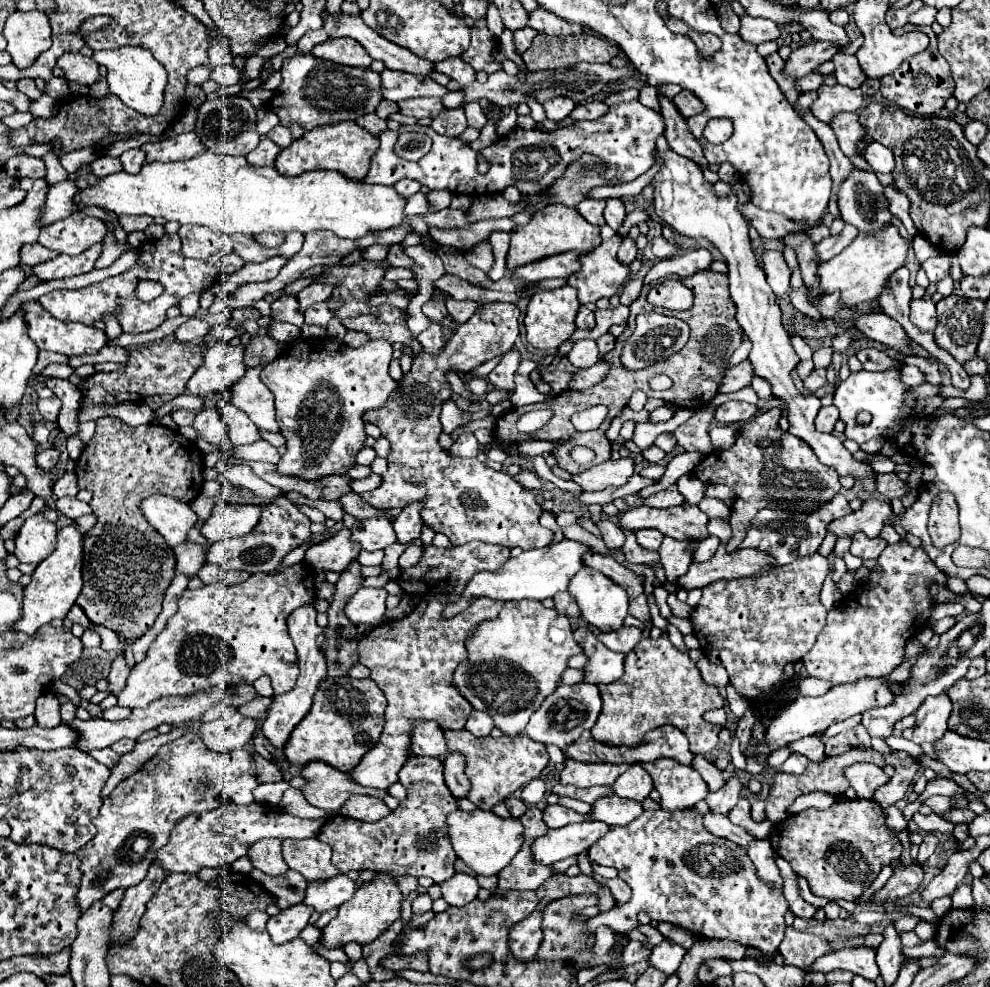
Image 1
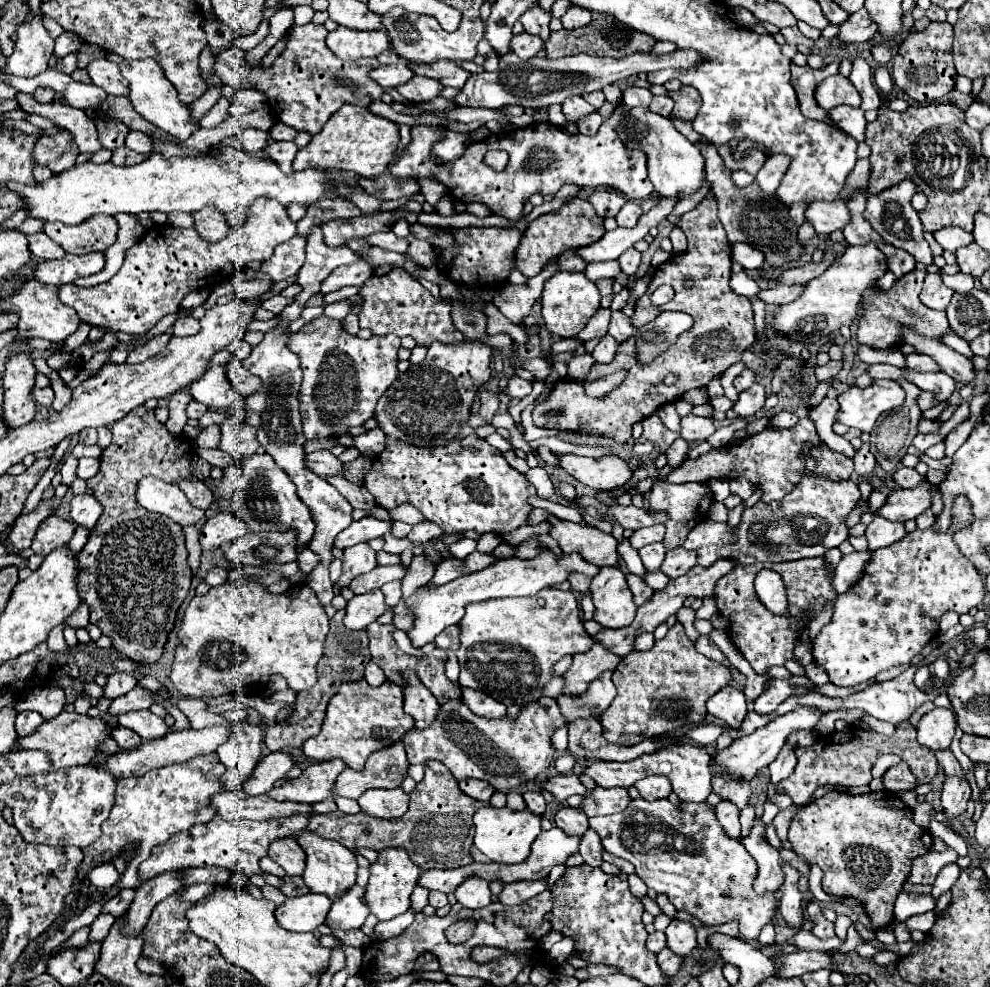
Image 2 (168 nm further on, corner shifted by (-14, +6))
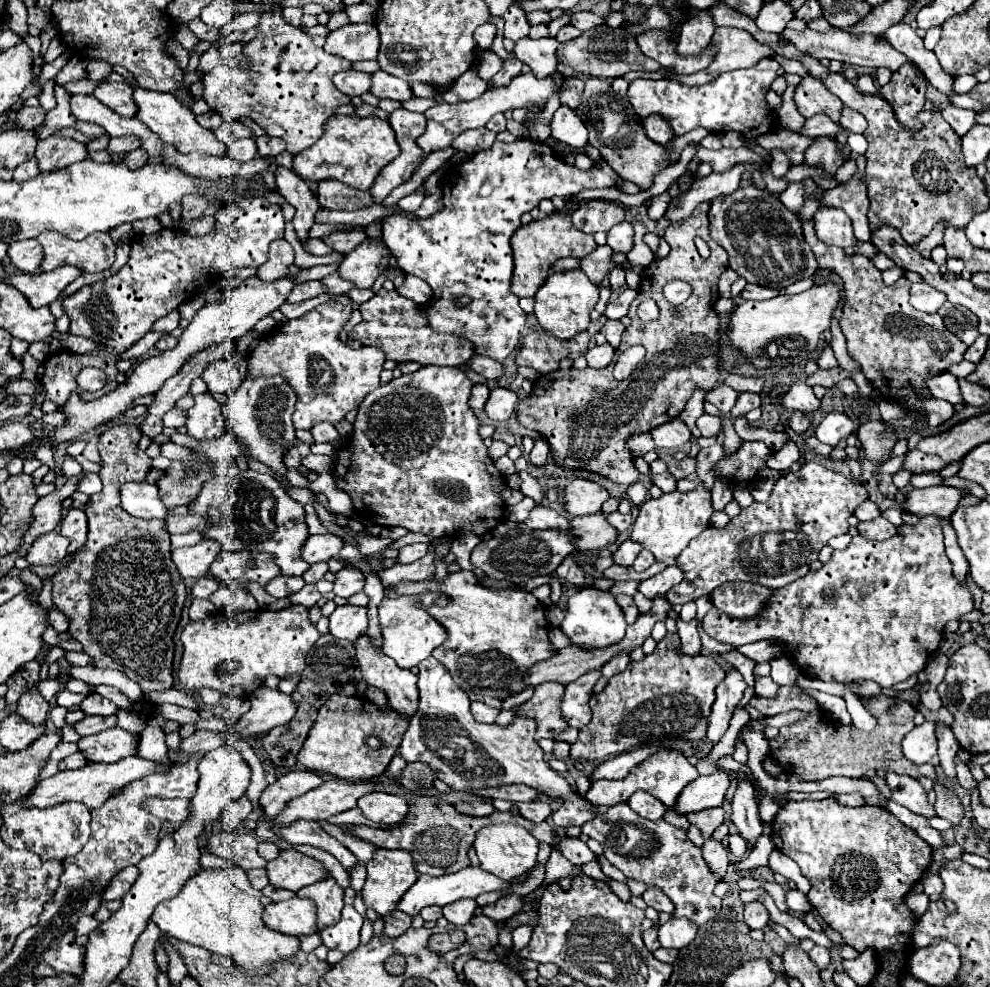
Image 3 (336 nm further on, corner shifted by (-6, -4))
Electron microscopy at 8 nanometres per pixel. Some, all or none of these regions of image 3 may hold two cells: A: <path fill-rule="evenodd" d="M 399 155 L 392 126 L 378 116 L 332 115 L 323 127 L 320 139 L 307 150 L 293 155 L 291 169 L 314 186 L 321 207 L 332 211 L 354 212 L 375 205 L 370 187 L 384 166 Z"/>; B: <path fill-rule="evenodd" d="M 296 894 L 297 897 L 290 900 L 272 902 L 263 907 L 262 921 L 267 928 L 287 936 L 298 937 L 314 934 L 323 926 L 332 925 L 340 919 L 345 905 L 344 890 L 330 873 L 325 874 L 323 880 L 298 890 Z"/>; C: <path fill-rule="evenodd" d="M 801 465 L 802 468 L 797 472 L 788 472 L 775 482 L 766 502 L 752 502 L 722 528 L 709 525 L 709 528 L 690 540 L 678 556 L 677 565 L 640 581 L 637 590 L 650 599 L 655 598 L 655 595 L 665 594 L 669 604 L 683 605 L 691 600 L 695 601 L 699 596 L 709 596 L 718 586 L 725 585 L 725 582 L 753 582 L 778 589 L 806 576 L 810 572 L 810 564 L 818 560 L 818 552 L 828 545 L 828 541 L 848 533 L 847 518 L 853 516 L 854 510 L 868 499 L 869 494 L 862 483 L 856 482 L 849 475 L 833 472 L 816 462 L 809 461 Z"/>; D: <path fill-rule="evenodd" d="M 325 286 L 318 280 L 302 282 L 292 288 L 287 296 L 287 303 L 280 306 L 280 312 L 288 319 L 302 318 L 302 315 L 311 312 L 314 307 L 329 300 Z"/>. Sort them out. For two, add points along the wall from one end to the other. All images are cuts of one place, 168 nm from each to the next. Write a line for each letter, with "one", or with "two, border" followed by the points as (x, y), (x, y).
A: two, border (314, 184), (323, 179), (337, 179), (358, 189), (369, 190)
B: two, border (297, 897), (309, 898), (313, 902), (317, 915), (317, 930)
C: two, border (677, 565), (683, 572), (683, 578), (665, 595)
D: two, border (326, 295), (316, 295), (300, 302), (287, 303)

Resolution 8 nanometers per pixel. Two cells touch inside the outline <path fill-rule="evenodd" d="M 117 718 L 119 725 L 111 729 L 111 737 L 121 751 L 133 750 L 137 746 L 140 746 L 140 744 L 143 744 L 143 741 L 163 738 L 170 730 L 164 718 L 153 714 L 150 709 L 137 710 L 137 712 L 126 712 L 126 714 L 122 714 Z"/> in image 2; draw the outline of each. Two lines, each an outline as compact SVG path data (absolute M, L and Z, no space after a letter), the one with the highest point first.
M150 709L126 712L117 718L119 726L134 730L143 738L143 741L163 738L170 730L164 718L153 714Z
M119 725L111 729L111 737L121 751L133 750L143 744L143 738L138 733Z

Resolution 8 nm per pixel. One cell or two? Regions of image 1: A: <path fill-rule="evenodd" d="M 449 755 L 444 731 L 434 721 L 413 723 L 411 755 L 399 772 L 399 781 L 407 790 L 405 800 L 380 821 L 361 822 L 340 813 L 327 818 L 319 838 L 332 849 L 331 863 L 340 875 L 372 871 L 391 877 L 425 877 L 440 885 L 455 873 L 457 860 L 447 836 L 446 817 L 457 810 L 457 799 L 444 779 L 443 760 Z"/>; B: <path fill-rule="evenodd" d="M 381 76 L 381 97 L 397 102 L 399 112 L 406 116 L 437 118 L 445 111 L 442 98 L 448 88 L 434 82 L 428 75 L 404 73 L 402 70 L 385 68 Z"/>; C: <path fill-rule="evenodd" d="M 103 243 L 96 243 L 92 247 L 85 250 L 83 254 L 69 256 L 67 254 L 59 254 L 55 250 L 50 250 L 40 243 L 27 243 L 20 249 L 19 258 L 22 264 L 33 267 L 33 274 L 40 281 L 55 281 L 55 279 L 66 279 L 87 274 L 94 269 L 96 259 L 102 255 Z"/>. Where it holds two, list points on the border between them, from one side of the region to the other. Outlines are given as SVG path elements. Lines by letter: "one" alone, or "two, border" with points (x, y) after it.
A: two, border (411, 755), (430, 756), (439, 758), (442, 761)
B: two, border (440, 99), (432, 96), (410, 97), (397, 103)
C: two, border (57, 253), (51, 259), (32, 266)

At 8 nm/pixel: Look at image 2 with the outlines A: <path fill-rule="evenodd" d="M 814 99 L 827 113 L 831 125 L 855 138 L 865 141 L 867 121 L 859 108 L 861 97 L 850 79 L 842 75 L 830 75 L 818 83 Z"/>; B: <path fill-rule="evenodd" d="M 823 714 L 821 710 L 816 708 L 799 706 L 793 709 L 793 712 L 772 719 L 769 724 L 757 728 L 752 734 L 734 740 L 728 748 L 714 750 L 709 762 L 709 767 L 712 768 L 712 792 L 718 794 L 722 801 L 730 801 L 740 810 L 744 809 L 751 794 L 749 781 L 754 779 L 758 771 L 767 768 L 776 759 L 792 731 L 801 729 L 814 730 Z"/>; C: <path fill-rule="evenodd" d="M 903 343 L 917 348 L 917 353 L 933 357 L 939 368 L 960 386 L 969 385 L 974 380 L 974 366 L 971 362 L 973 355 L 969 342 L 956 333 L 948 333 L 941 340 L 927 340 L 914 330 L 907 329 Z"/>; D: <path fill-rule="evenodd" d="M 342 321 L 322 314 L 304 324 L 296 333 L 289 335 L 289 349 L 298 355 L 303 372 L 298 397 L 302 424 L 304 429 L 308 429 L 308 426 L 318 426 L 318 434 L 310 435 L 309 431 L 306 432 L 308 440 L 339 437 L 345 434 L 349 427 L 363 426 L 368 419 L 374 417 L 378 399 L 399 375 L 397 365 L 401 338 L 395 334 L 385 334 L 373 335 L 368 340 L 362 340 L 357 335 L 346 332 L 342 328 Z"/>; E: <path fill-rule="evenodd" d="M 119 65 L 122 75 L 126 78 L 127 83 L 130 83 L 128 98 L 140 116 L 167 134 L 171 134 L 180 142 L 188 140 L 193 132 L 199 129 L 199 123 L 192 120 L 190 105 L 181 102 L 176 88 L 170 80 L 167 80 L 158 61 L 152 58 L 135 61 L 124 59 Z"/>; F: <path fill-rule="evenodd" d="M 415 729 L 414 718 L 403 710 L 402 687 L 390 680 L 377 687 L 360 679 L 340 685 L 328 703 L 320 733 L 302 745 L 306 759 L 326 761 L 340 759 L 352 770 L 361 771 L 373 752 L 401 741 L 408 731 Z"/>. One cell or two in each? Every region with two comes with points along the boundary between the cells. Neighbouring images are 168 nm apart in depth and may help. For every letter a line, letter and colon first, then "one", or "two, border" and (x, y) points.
A: two, border (858, 108), (847, 104), (839, 104), (831, 107), (826, 112)
B: two, border (712, 773), (720, 772), (737, 780), (748, 781)
C: two, border (940, 340), (955, 349), (970, 359)
D: one
E: one
F: one

